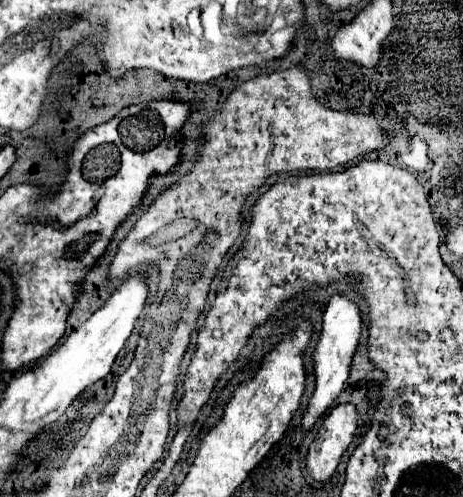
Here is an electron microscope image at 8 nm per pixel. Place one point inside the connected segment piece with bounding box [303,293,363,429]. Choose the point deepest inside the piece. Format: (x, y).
(341, 333)

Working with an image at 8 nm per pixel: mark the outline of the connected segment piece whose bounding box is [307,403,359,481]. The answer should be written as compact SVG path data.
M343 403L329 411L307 453L307 471L315 481L327 481L335 473L343 453L353 441L357 421L359 413L353 403Z

